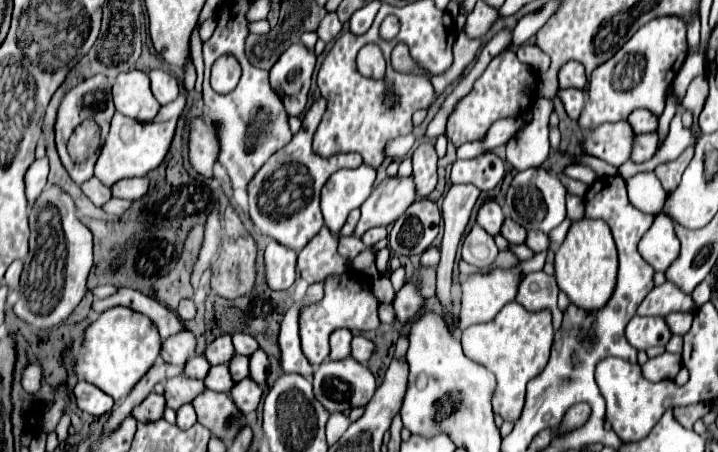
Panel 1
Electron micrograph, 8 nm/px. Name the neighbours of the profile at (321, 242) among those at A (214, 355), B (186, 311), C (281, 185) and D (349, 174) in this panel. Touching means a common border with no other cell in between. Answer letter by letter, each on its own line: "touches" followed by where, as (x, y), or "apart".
A: apart
B: apart
C: touches (311, 238)
D: touches (330, 229)

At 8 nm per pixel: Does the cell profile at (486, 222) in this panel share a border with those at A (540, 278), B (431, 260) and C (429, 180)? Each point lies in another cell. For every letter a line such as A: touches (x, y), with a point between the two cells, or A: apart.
A: apart
B: apart
C: apart

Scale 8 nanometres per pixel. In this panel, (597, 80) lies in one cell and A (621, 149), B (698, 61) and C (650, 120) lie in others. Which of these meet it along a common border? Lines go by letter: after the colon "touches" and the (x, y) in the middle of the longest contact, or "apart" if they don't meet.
A: touches (604, 123)
B: touches (679, 68)
C: touches (643, 108)

